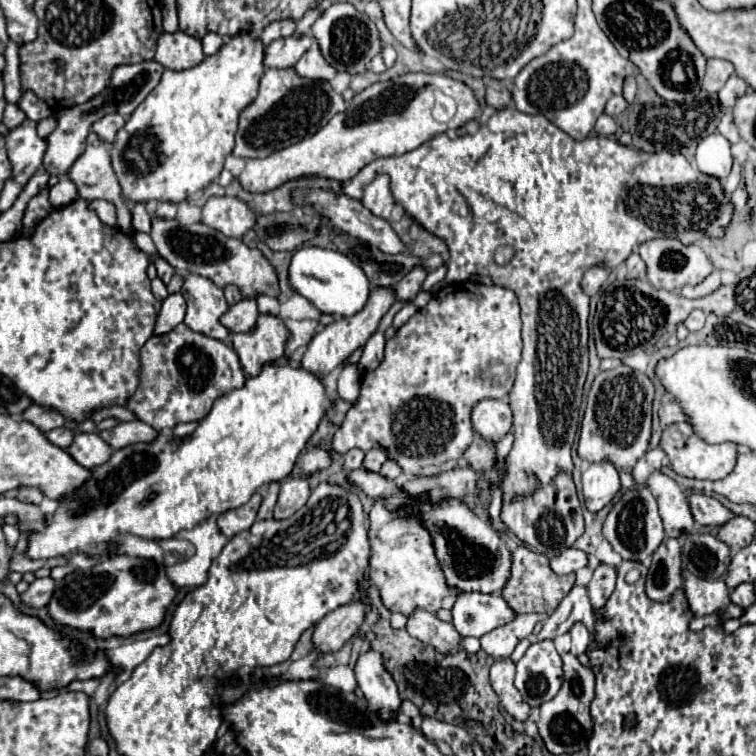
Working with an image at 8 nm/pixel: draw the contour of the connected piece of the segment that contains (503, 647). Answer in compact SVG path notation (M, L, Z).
M532 613L516 615L510 623L500 625L500 627L492 629L490 633L486 633L484 637L480 637L480 645L482 645L482 649L488 655L492 655L496 659L510 657L512 651L514 651L514 647L524 637L530 637L534 625L544 617L548 617L548 614Z

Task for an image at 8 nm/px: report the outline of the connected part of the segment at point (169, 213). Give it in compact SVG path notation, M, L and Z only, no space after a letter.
M170 201L158 203L158 207L156 207L156 215L164 217L164 219L174 219L176 211L178 211L178 203L170 203Z

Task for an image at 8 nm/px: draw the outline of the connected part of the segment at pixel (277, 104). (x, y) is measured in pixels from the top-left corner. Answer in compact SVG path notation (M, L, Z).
M268 69L260 81L256 101L242 111L236 133L234 155L238 157L268 157L292 143L312 137L336 113L346 109L346 101L332 89L328 81L312 81L300 77L294 69Z

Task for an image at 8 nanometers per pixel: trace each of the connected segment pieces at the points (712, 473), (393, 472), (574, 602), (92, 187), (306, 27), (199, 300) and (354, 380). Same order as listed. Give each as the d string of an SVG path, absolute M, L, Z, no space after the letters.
M674 423L670 429L666 429L662 439L660 439L660 447L666 451L666 455L672 463L672 469L678 475L694 477L694 479L710 479L710 481L724 479L734 469L736 457L738 457L738 445L736 443L710 445L694 433L690 423Z
M388 459L388 461L384 463L384 467L380 469L380 473L382 473L384 477L388 477L388 479L396 479L396 477L402 473L402 467L400 467L394 459Z
M574 585L570 589L570 593L560 601L560 605L548 617L546 625L538 633L538 639L554 639L556 635L566 633L572 627L572 623L578 621L588 627L592 637L595 635L592 605L588 597L588 587L584 585Z
M96 133L88 135L86 149L70 167L68 177L74 181L82 199L106 199L118 209L124 209L122 189L110 165L106 143Z
M318 7L310 9L310 11L298 21L298 29L296 29L294 35L304 35L304 31L310 31L310 27L312 27L312 23L318 19L318 15L320 15L320 9L318 9Z
M186 273L182 283L182 295L186 299L186 319L184 323L202 335L224 341L230 331L220 325L220 315L228 309L224 291L208 277Z
M346 363L340 377L338 377L338 397L342 401L354 403L360 391L360 371L358 365L354 363Z

